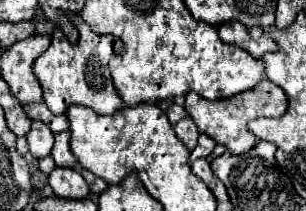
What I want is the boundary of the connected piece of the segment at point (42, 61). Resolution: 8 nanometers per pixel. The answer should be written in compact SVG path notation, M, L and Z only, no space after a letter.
M76 18L74 20L80 40L78 44L70 44L62 30L52 32L52 44L50 48L34 62L34 74L42 86L44 102L54 114L66 114L68 106L80 104L88 106L98 114L114 114L122 108L122 100L112 84L112 76L108 70L108 60L122 50L122 40L116 36L104 36L90 30L90 26Z

